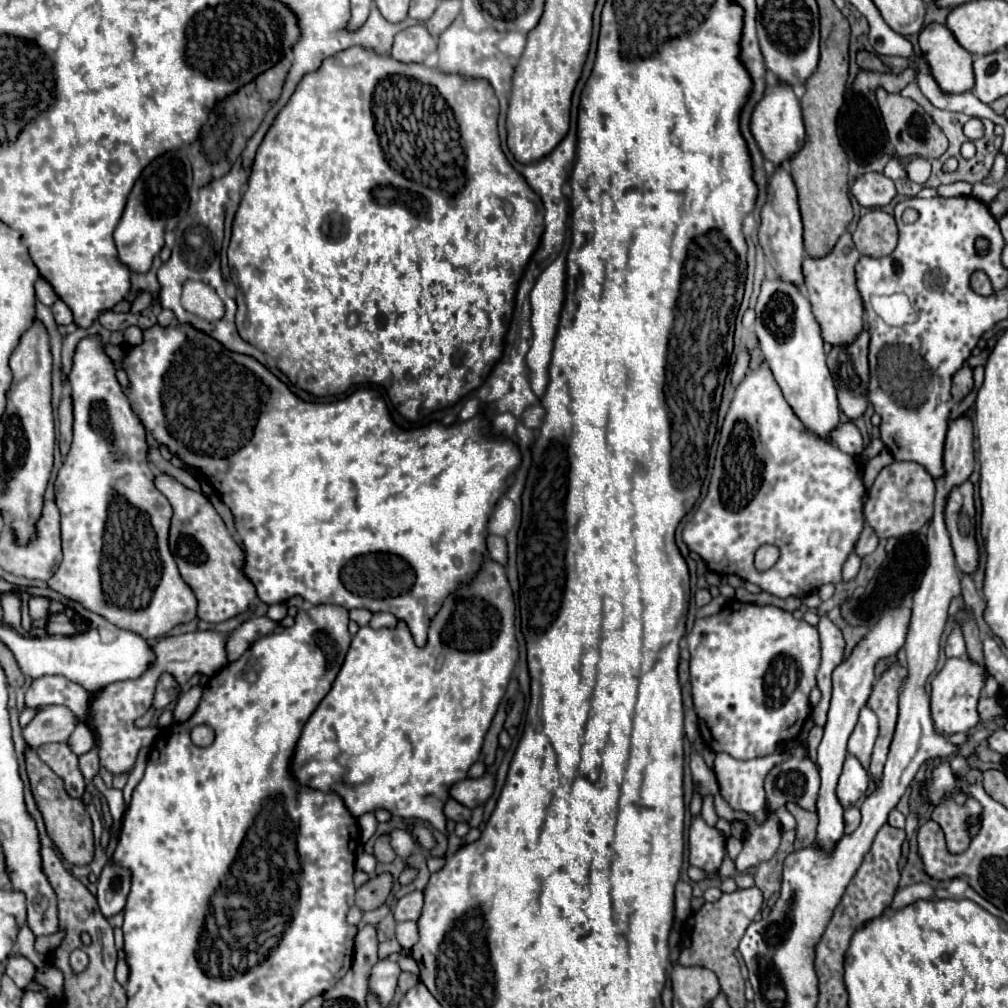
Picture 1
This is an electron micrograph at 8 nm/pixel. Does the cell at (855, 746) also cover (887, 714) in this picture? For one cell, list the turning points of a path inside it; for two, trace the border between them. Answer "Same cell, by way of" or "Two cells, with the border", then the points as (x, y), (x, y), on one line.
Two cells, with the border (867, 706), (877, 715), (879, 722), (879, 735), (871, 754), (871, 763), (868, 771)

